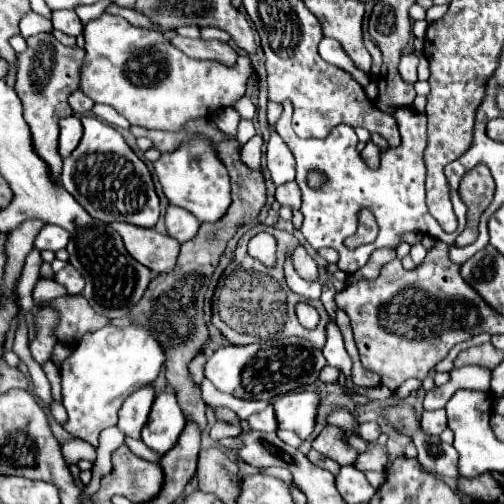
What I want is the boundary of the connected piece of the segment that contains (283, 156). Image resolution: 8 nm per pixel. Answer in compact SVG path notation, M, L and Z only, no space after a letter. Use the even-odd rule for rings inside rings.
M270 128L270 140L268 140L268 170L276 186L292 182L296 174L292 152L286 148L284 140L280 140L280 136L272 128Z

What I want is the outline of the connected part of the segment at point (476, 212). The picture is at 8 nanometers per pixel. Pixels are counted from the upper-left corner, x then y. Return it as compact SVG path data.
M478 164L476 168L464 174L460 182L460 198L468 208L468 224L460 234L462 246L472 244L478 236L478 218L488 208L494 196L494 180L486 168L486 164Z

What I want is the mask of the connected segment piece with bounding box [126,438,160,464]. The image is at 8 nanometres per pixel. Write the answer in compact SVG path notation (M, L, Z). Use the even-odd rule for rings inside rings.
M126 438L126 444L128 444L128 448L136 454L136 456L140 456L142 460L148 460L148 462L160 462L160 456L156 456L156 452L152 452L152 450L148 450L146 448L146 444L142 442L142 440L134 440L134 438Z

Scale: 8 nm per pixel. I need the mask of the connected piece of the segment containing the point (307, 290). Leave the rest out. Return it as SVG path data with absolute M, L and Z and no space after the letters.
M291 253L287 254L286 262L284 264L284 272L286 272L286 284L296 292L304 297L316 297L320 295L322 286L318 282L308 282L304 278L300 278L292 265Z

